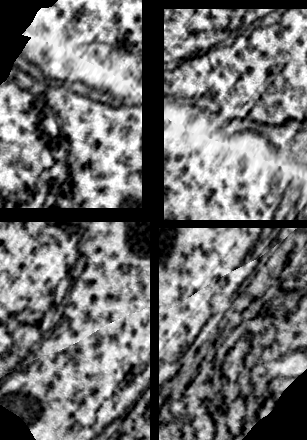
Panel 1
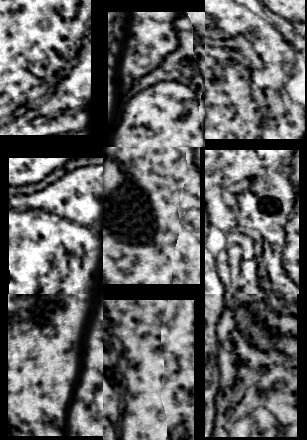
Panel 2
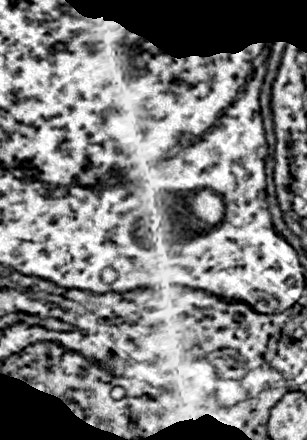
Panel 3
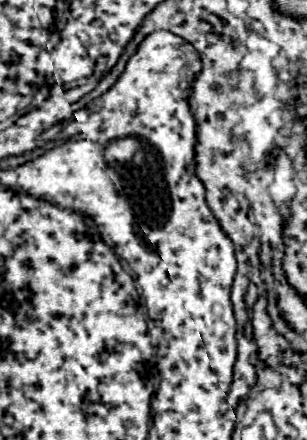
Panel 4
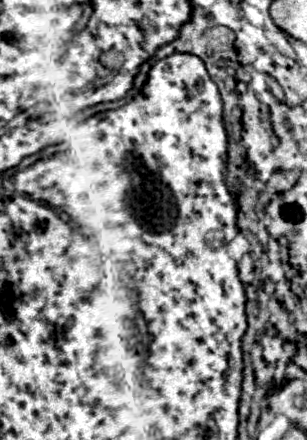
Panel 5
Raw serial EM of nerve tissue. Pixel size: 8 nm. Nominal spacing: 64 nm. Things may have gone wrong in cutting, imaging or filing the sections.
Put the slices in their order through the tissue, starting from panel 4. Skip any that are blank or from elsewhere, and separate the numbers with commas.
4, 3, 2, 5, 1

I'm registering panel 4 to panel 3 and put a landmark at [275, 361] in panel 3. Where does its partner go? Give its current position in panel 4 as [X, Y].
[246, 39]

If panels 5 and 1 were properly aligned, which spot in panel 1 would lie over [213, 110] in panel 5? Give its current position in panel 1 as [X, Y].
[267, 201]

